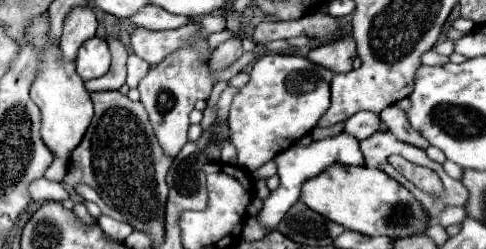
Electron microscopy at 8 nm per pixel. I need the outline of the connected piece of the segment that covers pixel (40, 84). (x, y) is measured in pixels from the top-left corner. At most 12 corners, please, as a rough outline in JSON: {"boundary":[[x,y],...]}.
{"boundary":[[38,16],[26,42],[46,48],[30,98],[42,142],[68,160],[94,108],[76,64],[56,64]]}

